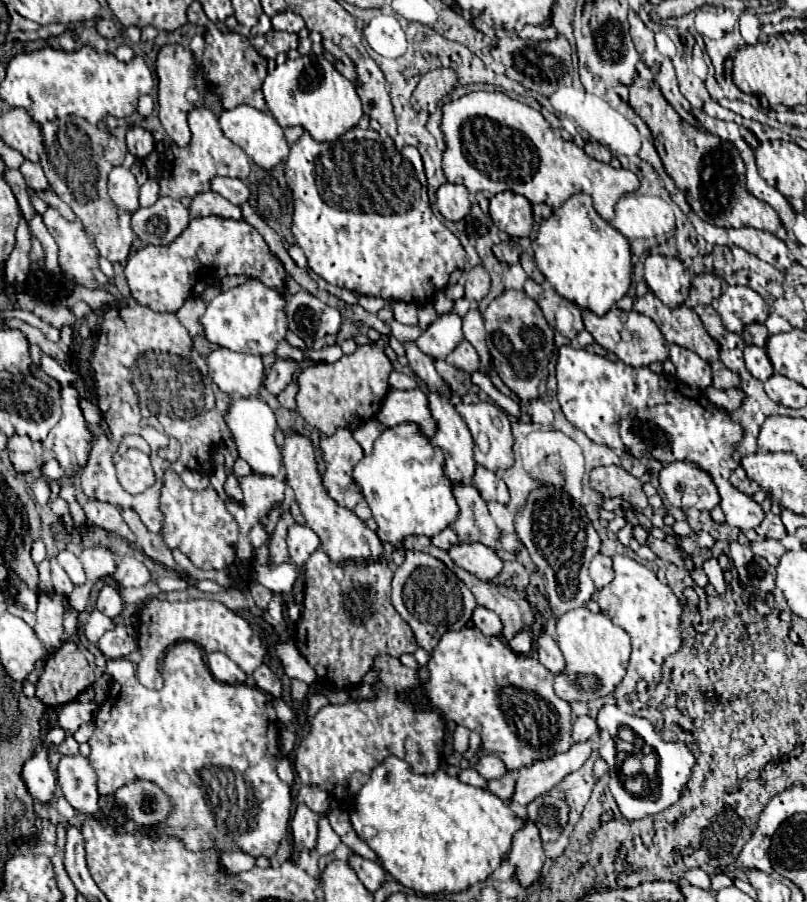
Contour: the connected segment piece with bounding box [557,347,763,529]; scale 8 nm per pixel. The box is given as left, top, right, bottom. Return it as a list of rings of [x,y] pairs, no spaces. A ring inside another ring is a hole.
[[[561,347],[557,359],[557,399],[565,417],[583,431],[593,443],[607,445],[617,451],[625,451],[637,459],[657,459],[661,463],[687,461],[703,471],[707,471],[719,491],[721,509],[727,517],[727,523],[739,529],[755,529],[763,521],[763,509],[745,493],[737,491],[729,483],[731,469],[723,467],[723,461],[731,461],[733,451],[741,445],[745,429],[741,423],[733,421],[725,409],[715,407],[703,391],[681,383],[677,377],[667,377],[663,373],[653,373],[649,367],[629,367],[623,361],[609,361],[585,349]]]

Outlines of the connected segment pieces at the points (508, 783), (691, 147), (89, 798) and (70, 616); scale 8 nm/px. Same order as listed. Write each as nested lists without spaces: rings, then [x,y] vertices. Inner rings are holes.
[[[509,771],[505,777],[489,781],[487,789],[489,789],[491,793],[495,793],[503,803],[511,803],[511,799],[513,799],[513,787],[515,787],[515,781],[517,781],[515,771]]]
[[[635,79],[629,85],[629,105],[647,123],[653,133],[655,149],[663,161],[667,175],[675,181],[679,189],[685,191],[691,209],[707,223],[717,223],[723,215],[737,217],[743,225],[775,233],[781,227],[775,209],[757,197],[753,197],[745,187],[745,165],[733,143],[721,141],[711,133],[689,133],[683,131],[683,121],[677,111],[665,101],[659,85],[645,79]]]
[[[63,755],[57,765],[57,781],[65,799],[75,811],[95,815],[99,811],[97,773],[83,755]]]
[[[68,608],[64,612],[63,627],[64,634],[62,642],[66,642],[75,632],[77,626],[78,612],[73,608]]]

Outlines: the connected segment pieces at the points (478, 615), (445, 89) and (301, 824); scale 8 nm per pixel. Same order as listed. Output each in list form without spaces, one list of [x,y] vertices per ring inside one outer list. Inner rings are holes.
[[[475,607],[475,611],[473,611],[473,625],[483,633],[483,635],[501,635],[501,629],[503,629],[503,625],[501,625],[501,619],[499,619],[499,615],[497,613],[493,613],[493,611],[489,611],[489,609],[485,609],[485,607]]]
[[[439,67],[421,75],[421,81],[411,97],[413,109],[433,113],[439,101],[445,99],[455,85],[457,85],[457,73],[449,67]]]
[[[299,803],[291,821],[291,833],[295,837],[295,843],[303,843],[307,849],[313,849],[317,845],[317,829],[321,817],[321,813],[311,811],[305,803]]]

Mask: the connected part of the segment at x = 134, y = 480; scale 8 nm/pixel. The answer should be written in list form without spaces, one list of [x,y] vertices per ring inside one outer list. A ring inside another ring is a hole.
[[[127,449],[115,467],[119,483],[130,494],[141,493],[155,483],[149,457],[139,449]]]

